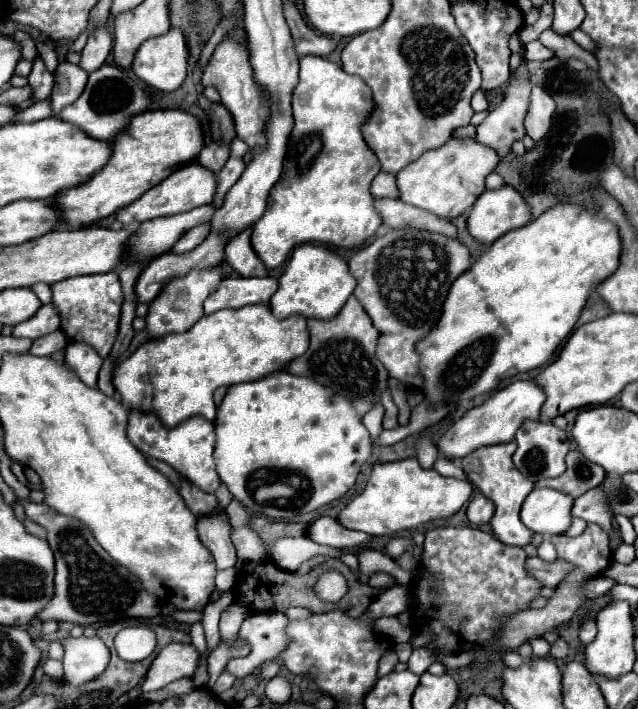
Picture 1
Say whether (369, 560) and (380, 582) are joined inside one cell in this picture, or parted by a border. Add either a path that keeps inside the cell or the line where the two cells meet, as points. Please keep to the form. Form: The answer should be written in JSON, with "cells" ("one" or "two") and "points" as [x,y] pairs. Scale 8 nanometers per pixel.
{"cells":"two","points":[[370,577],[370,575],[376,574],[377,572],[389,573],[390,575],[393,575],[393,578],[396,578],[397,583]]}

